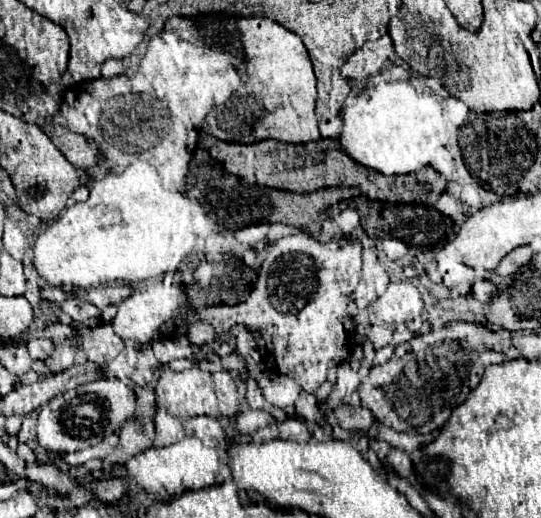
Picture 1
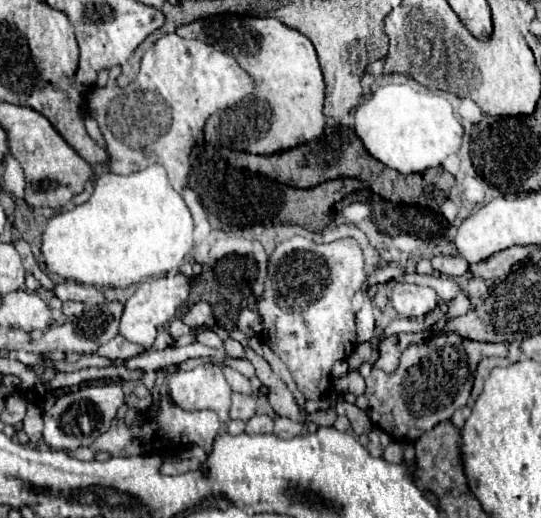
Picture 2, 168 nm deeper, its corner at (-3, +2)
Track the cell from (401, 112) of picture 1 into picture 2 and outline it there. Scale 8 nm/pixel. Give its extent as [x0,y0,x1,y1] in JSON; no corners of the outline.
[354,83,462,173]

